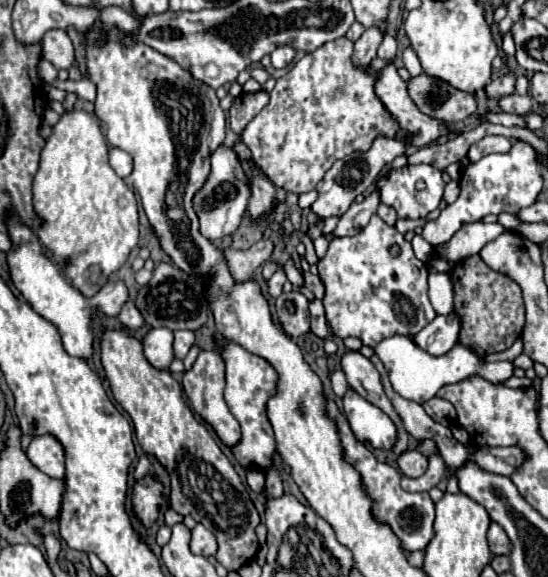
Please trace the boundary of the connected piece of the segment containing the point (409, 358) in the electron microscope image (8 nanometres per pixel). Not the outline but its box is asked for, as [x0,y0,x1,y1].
[375,336,513,404]

